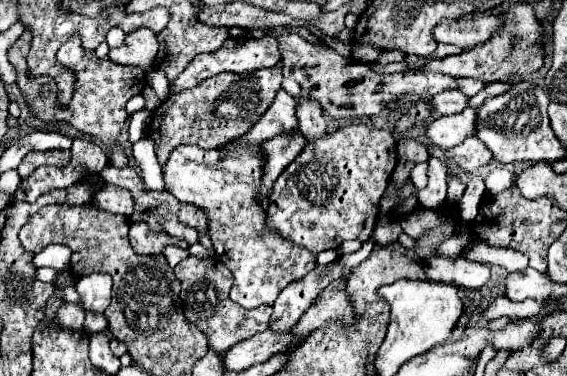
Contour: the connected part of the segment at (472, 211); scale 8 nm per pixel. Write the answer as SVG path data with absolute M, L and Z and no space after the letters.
M480 177L473 178L465 189L458 203L461 220L465 223L472 222L479 213L480 203L485 191L485 182Z

